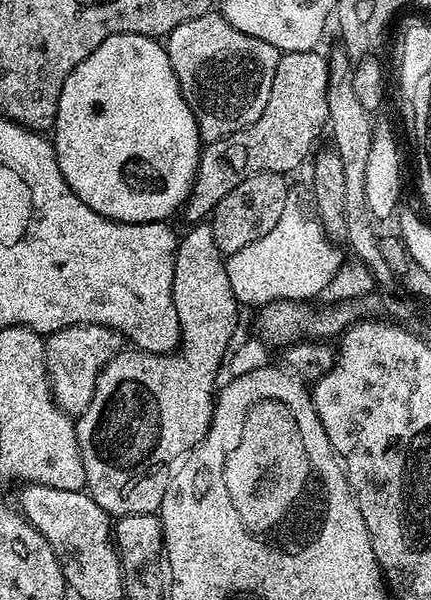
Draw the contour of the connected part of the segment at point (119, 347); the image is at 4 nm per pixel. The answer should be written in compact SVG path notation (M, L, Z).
M77 324L59 332L49 333L46 341L46 373L50 376L50 392L60 410L72 418L80 417L88 410L92 394L96 390L102 368L118 352L123 351L124 337L108 326L99 324Z

